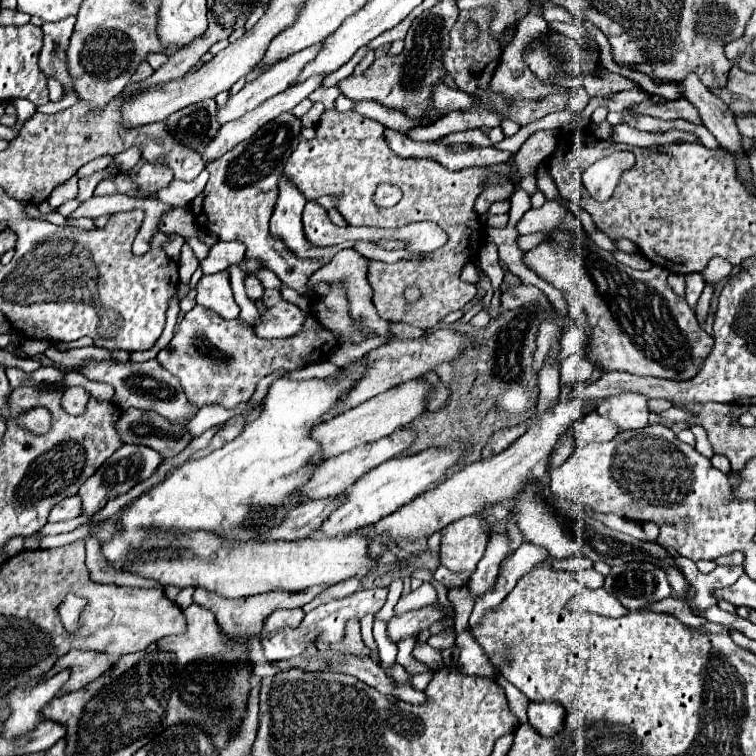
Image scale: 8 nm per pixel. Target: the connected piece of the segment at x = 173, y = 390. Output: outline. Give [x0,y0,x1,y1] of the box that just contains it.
[80,359,198,421]

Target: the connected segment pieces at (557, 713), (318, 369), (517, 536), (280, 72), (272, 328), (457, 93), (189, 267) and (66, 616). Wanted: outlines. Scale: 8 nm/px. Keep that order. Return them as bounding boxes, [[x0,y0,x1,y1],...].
[[528,701,564,737],[286,361,338,379],[500,517,523,567],[216,43,322,125],[254,289,304,339],[432,83,472,117],[180,242,198,285],[60,595,86,631]]

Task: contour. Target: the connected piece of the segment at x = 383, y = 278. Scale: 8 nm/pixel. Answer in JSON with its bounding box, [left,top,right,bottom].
[330,133,510,331]

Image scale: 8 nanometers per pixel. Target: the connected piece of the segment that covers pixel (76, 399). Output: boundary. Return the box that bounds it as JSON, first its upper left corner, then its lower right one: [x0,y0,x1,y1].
[62,387,90,415]

